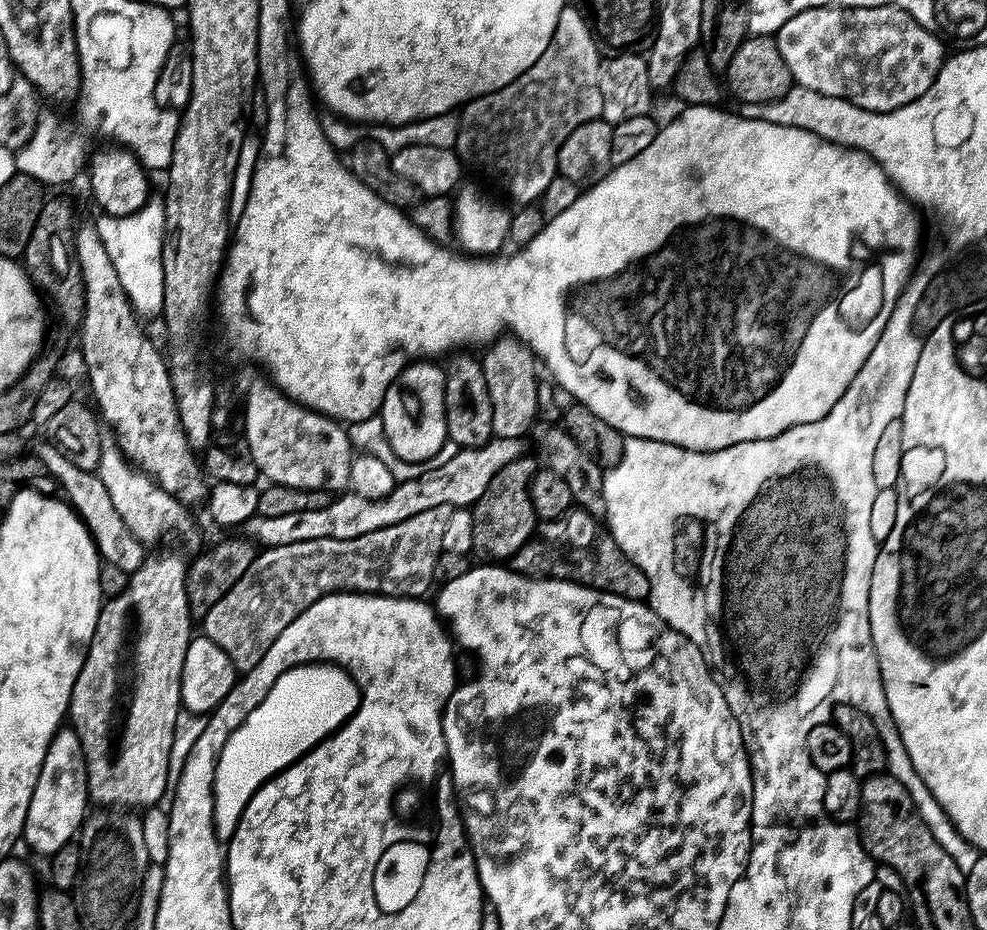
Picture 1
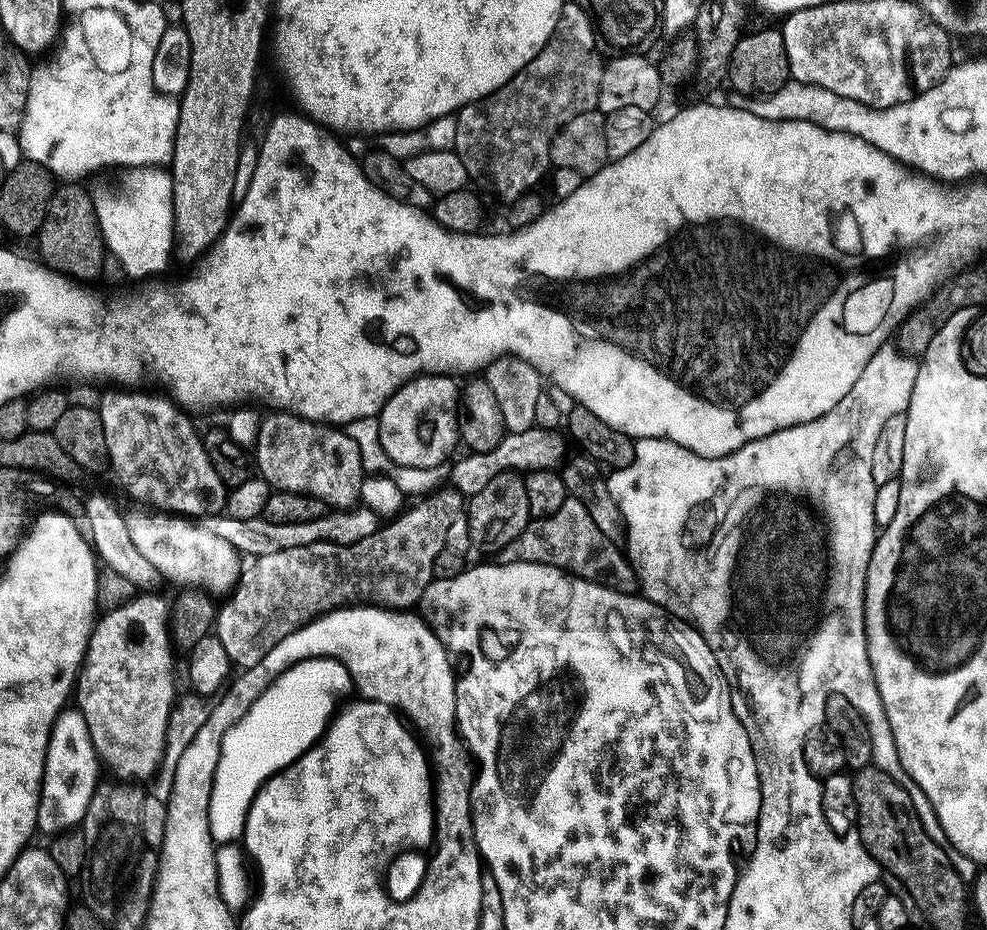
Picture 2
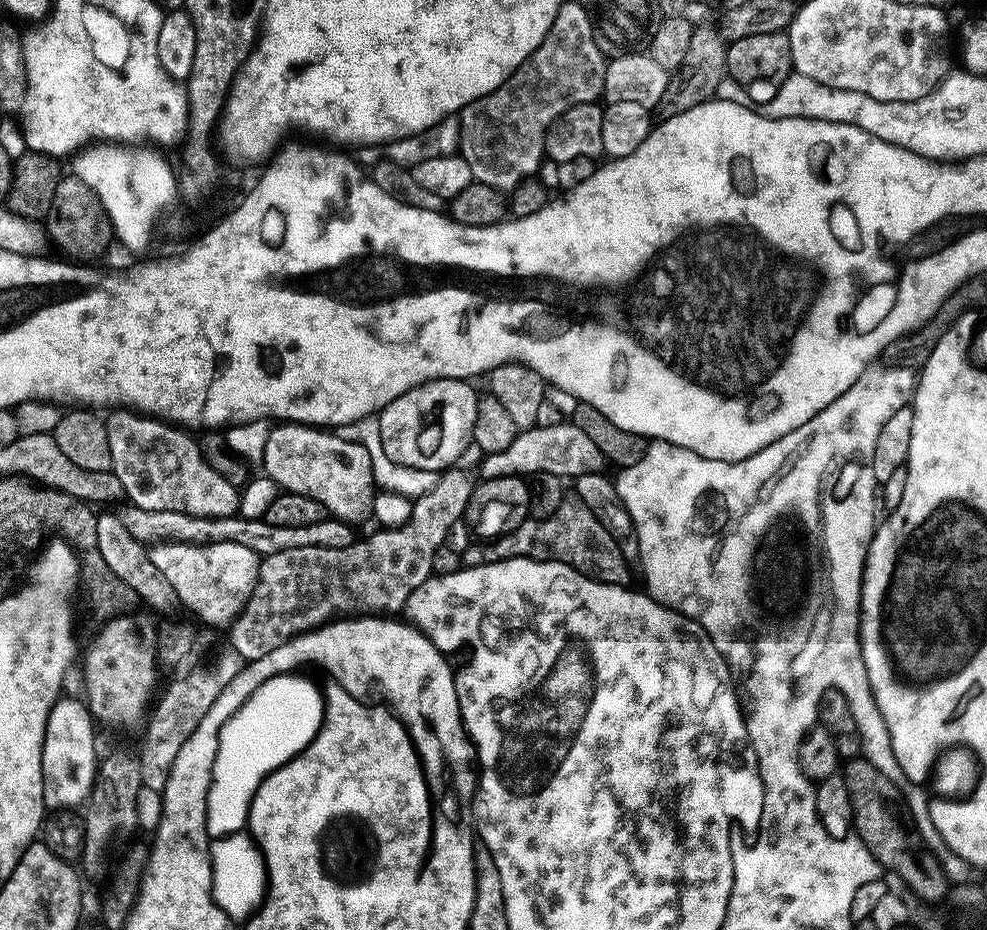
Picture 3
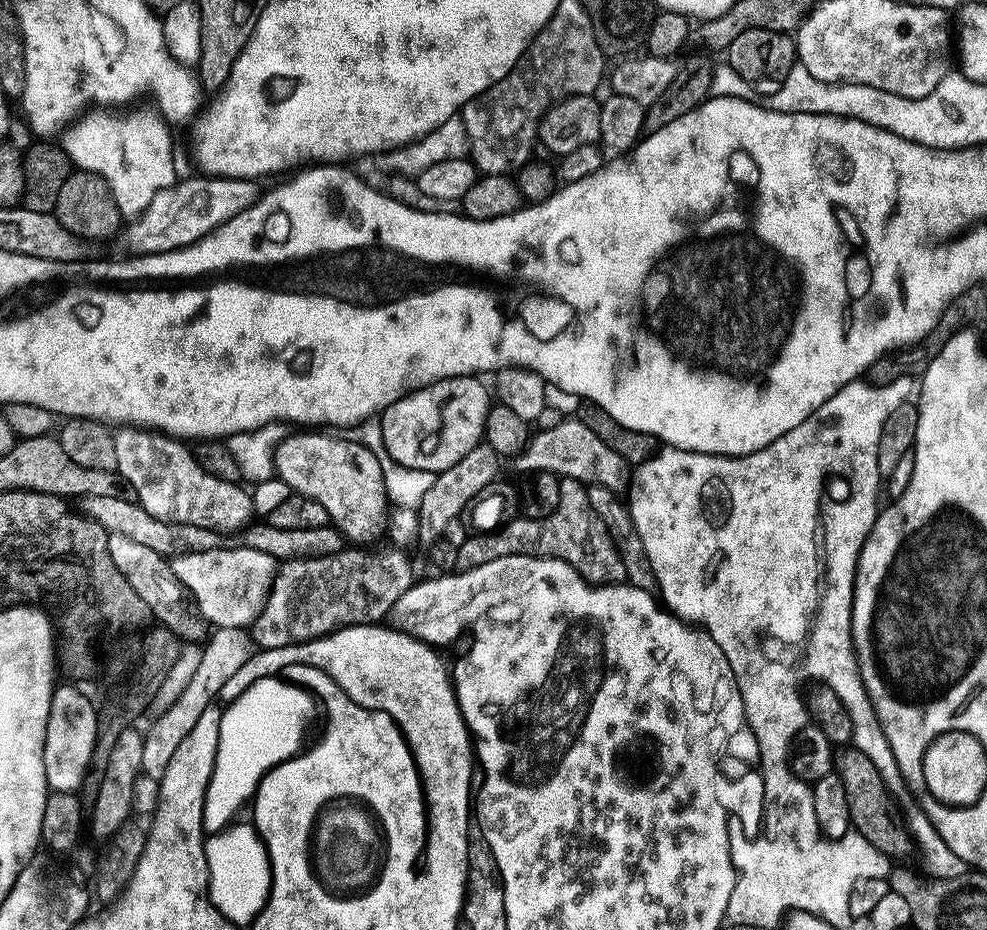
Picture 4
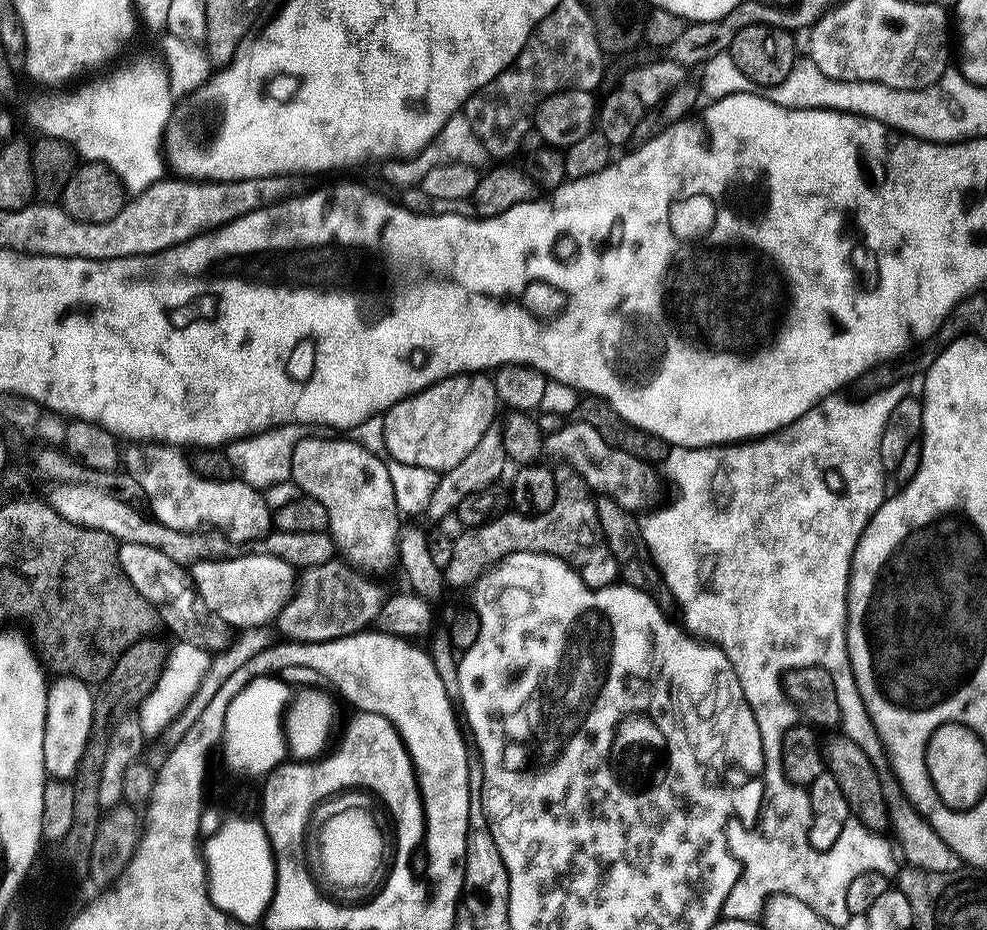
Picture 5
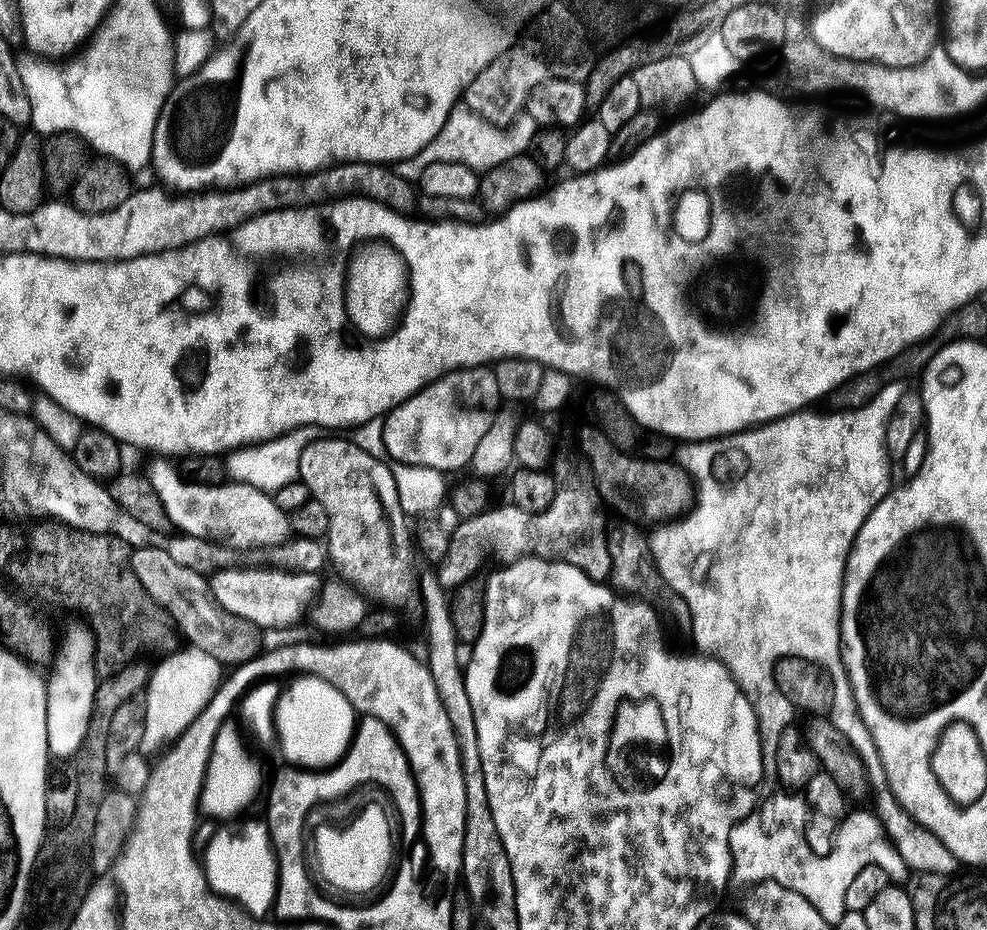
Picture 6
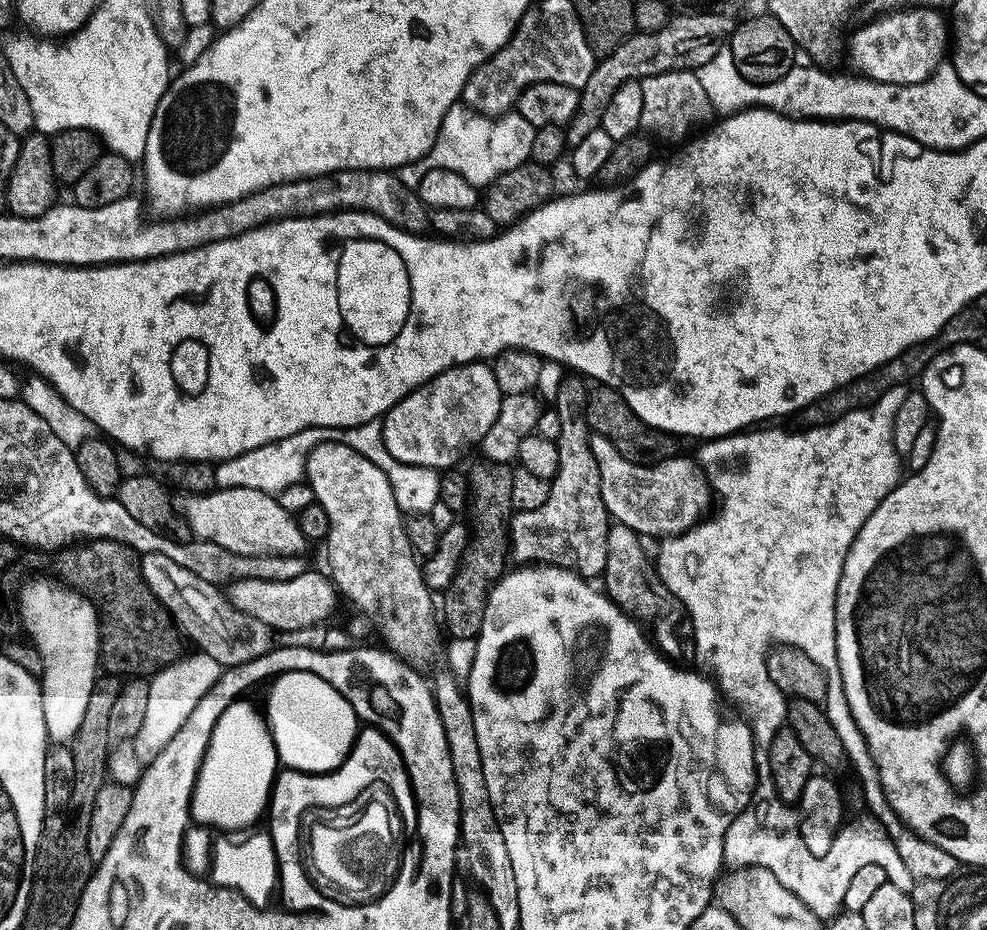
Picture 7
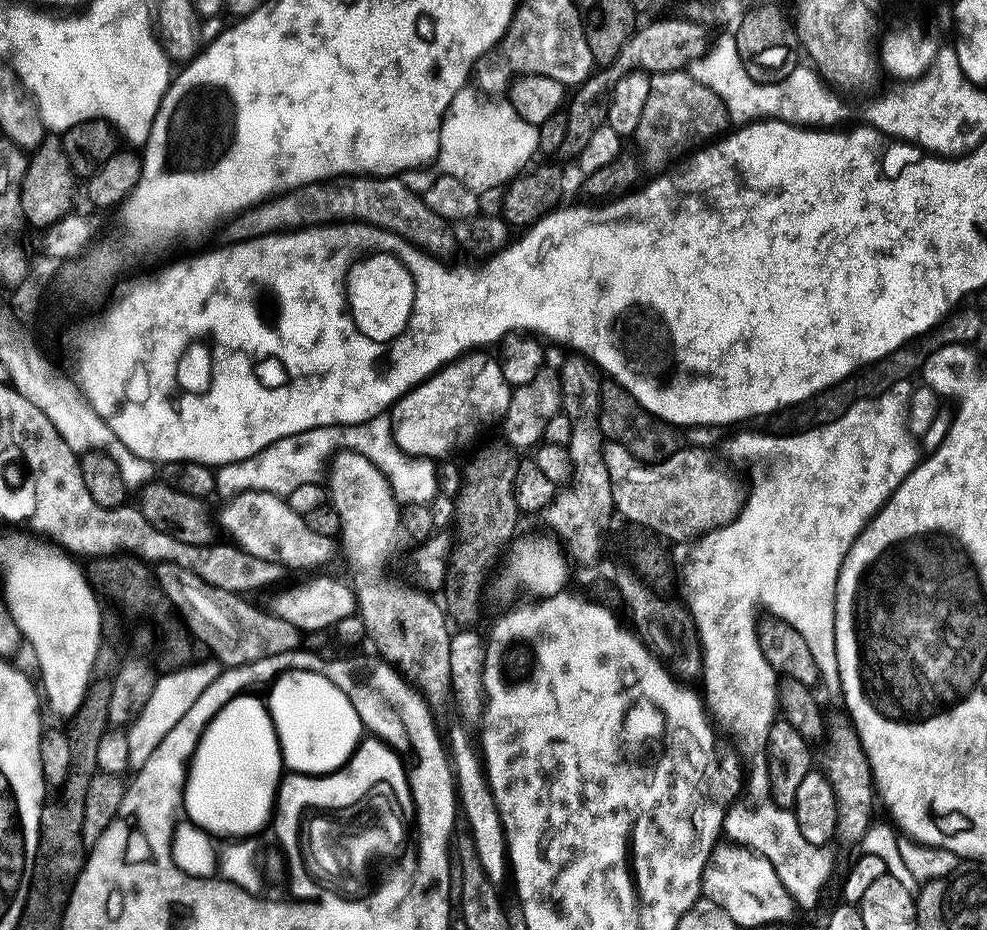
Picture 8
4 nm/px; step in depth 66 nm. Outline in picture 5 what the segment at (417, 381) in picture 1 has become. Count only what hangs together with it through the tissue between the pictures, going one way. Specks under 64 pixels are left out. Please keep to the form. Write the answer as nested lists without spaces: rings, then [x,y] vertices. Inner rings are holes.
[[[462,372],[458,376],[448,376],[445,380],[434,382],[430,387],[423,388],[413,396],[399,400],[397,404],[383,413],[384,437],[386,450],[398,462],[406,462],[410,466],[422,466],[441,474],[448,469],[458,466],[478,442],[482,442],[482,434],[493,431],[492,419],[496,416],[498,401],[496,386],[487,375]]]

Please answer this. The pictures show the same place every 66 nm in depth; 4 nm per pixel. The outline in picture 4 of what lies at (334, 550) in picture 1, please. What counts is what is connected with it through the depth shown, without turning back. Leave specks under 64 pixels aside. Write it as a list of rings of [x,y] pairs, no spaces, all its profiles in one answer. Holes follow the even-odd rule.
[[[477,446],[474,450],[470,450],[470,454],[466,454],[466,458],[462,458],[457,464],[437,475],[434,486],[426,490],[418,505],[420,540],[424,546],[431,546],[441,539],[446,526],[450,526],[450,522],[461,519],[472,501],[497,479],[496,463],[498,457],[493,448]],[[346,546],[334,554],[283,561],[272,577],[268,599],[250,625],[251,643],[260,650],[284,648],[293,642],[318,640],[337,628],[383,621],[418,573],[402,549],[372,547],[376,546]]]

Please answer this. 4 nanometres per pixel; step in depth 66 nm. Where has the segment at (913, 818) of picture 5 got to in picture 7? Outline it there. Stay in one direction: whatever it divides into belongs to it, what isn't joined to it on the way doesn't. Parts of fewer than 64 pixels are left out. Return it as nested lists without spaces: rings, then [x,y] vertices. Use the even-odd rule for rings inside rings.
[[[838,658],[832,660],[820,660],[816,663],[824,672],[824,677],[828,679],[828,698],[826,701],[826,711],[834,730],[838,730],[838,738],[842,738],[842,746],[846,753],[847,759],[856,763],[856,768],[860,771],[860,780],[864,783],[864,800],[872,804],[871,815],[884,828],[884,833],[892,840],[892,845],[898,850],[902,862],[906,862],[906,870],[910,870],[913,881],[929,880],[930,878],[942,878],[948,880],[950,877],[957,875],[958,861],[942,846],[934,846],[926,838],[922,838],[907,824],[901,816],[896,813],[894,806],[890,806],[886,790],[882,786],[880,777],[880,768],[876,765],[876,760],[872,756],[872,751],[868,745],[868,739],[862,734],[854,714],[850,710],[850,702],[846,698],[846,690],[842,682],[840,673],[840,663]]]

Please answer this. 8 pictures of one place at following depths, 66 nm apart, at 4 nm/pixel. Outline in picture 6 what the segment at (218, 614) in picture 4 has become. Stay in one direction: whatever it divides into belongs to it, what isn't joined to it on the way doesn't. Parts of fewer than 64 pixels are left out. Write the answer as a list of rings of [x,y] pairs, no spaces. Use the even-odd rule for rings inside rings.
[[[271,566],[223,568],[211,573],[210,580],[211,599],[229,617],[246,619],[260,630],[280,628],[283,624],[292,623],[299,616],[301,608],[306,608],[314,596],[314,576],[311,572],[282,572]]]

